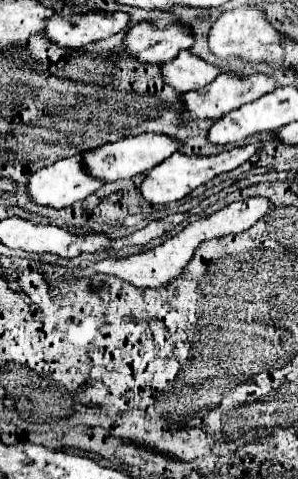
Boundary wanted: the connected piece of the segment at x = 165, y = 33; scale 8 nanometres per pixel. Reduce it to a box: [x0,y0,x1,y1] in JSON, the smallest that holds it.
[120,23,192,63]

